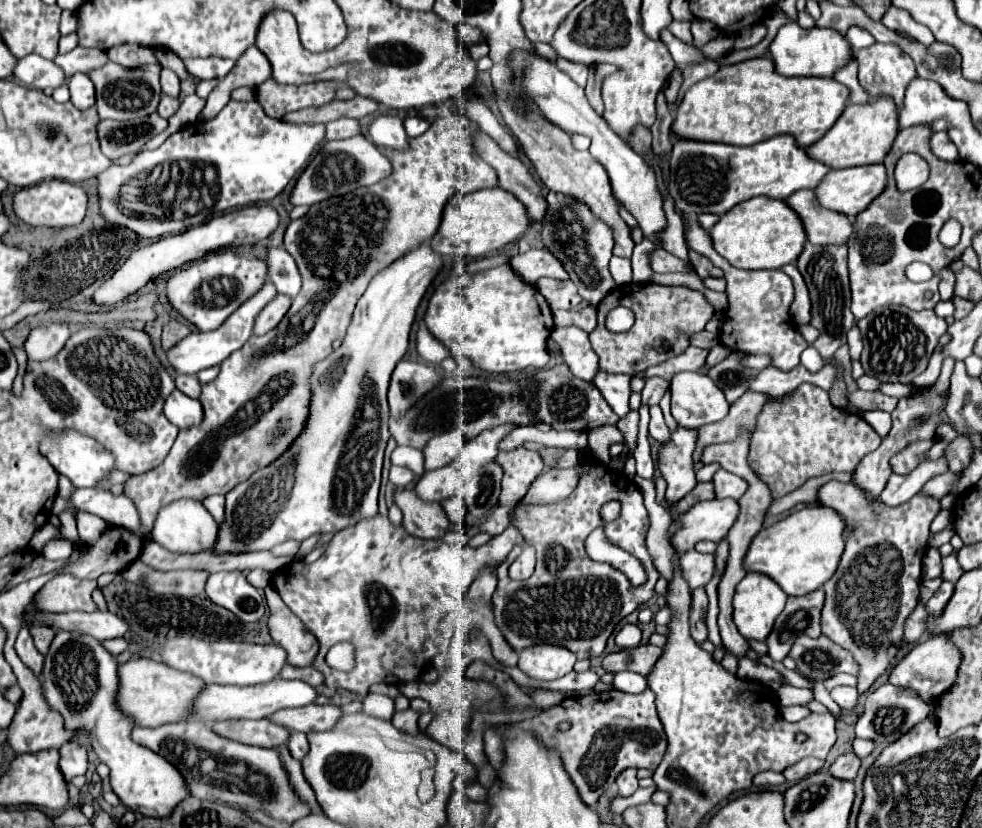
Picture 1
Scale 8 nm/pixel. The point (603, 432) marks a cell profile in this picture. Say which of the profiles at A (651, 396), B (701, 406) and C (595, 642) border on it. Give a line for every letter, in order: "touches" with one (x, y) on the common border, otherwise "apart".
A: apart
B: apart
C: touches (599, 461)

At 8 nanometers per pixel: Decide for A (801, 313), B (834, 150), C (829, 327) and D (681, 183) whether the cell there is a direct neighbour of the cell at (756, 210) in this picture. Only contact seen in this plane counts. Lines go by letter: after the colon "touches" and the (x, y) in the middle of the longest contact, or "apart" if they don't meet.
A: touches (787, 263)
B: apart
C: touches (801, 251)
D: touches (752, 198)

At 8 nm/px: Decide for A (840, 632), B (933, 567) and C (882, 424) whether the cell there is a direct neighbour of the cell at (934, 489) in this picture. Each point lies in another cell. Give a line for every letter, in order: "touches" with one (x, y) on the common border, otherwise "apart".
A: touches (929, 495)
B: apart
C: apart

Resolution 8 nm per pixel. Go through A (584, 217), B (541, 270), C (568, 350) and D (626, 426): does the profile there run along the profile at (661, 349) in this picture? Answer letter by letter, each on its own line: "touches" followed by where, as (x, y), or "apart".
A: touches (606, 295)
B: apart
C: touches (593, 349)
D: apart

